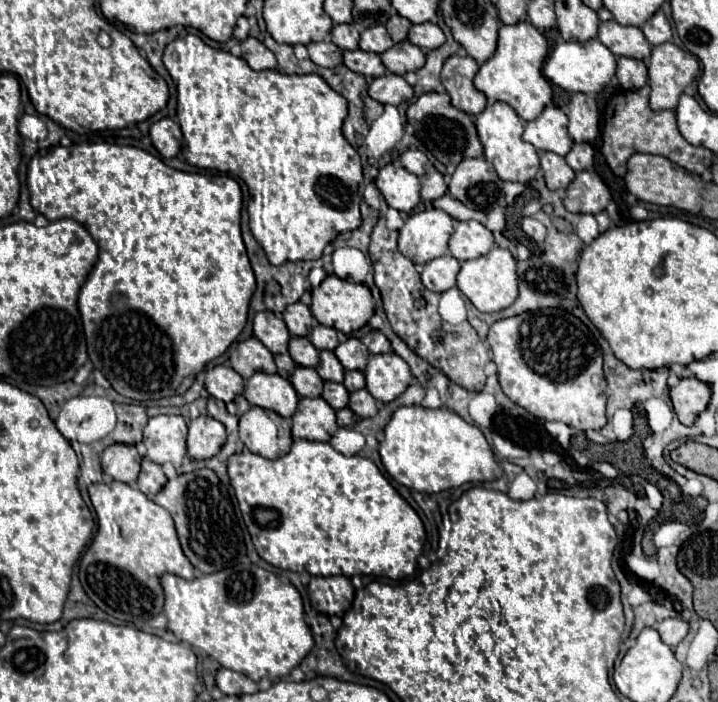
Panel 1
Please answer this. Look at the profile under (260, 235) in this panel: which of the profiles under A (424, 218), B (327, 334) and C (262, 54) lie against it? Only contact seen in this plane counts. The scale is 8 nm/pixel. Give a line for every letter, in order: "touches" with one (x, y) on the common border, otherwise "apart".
A: apart
B: apart
C: touches (255, 69)

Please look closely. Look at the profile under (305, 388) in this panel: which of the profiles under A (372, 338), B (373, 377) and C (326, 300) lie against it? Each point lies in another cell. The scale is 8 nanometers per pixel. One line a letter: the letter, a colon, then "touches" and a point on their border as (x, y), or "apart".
A: apart
B: apart
C: apart

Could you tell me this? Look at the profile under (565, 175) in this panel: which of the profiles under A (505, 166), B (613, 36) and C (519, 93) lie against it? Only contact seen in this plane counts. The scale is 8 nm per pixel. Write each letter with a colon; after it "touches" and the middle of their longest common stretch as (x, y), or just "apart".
A: touches (539, 162)
B: apart
C: apart

